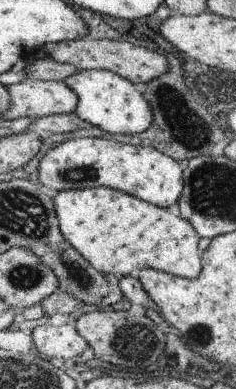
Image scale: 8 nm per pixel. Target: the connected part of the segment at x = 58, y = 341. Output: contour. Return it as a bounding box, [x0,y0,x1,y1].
[32,322,90,363]

